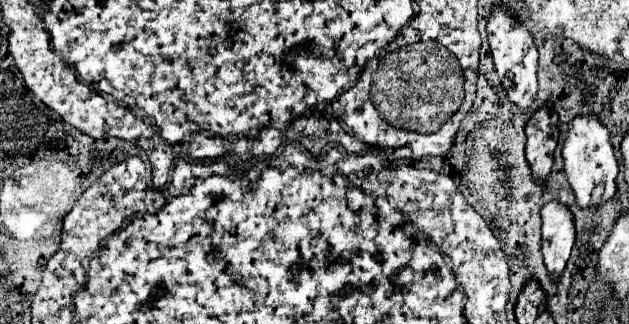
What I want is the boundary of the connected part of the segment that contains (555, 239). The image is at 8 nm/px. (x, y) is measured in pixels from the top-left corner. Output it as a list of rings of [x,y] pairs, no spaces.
[[[549,201],[541,207],[543,219],[543,257],[551,277],[557,279],[565,269],[571,247],[575,243],[575,221],[567,205]]]

